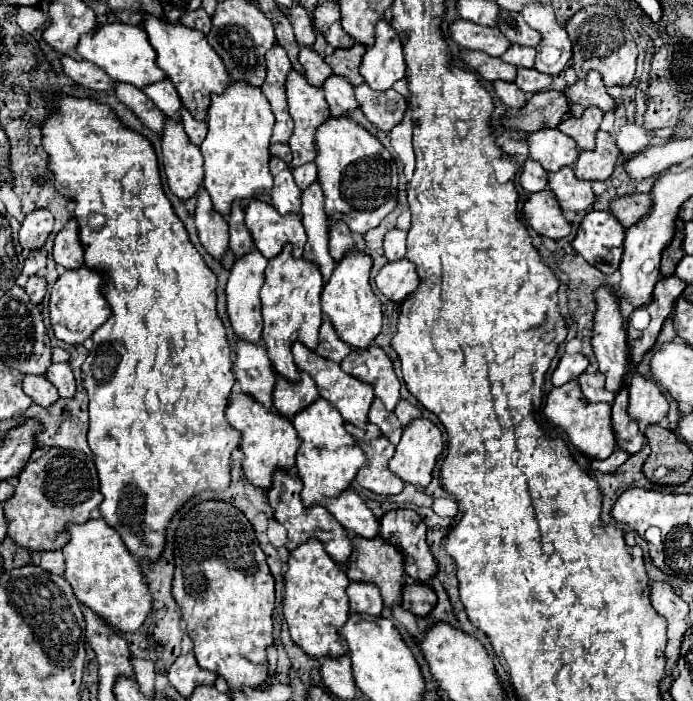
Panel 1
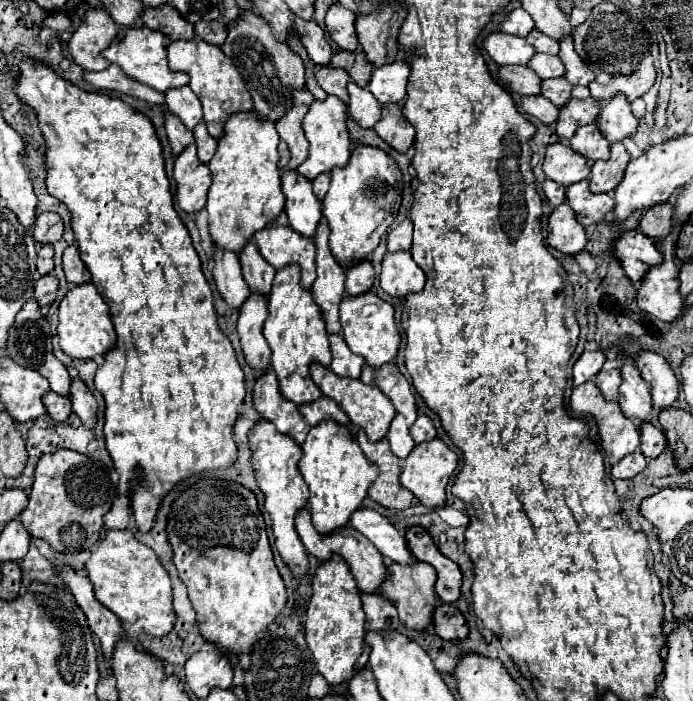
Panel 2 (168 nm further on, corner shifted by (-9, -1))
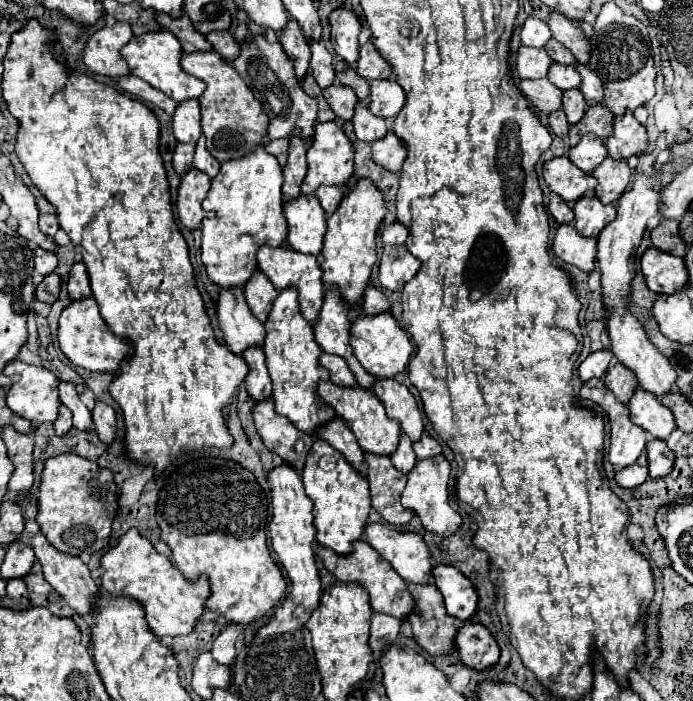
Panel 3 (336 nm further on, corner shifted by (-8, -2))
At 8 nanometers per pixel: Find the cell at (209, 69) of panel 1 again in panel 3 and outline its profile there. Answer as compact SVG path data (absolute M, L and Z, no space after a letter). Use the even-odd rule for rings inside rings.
M214 50L184 54L180 60L180 66L182 66L182 70L200 78L206 84L204 94L198 98L200 108L202 108L202 132L206 136L206 142L204 142L204 136L200 136L200 140L196 142L194 168L198 168L204 174L208 174L210 178L214 178L216 172L220 170L220 162L226 162L232 158L242 158L242 156L250 154L258 144L264 142L268 116L264 114L260 102L254 98L252 90L236 74L236 70L224 58L220 58L220 54L216 54Z

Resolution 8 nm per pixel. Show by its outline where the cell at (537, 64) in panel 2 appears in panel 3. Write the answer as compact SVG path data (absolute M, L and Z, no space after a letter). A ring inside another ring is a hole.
M552 64L548 68L548 80L560 88L560 90L568 90L568 88L578 88L580 84L580 76L572 66L564 66L564 64Z

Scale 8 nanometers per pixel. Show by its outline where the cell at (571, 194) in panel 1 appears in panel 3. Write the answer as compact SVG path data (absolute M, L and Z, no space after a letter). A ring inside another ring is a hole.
M584 196L574 202L574 226L582 236L598 236L600 230L616 218L612 204L602 204L596 196Z

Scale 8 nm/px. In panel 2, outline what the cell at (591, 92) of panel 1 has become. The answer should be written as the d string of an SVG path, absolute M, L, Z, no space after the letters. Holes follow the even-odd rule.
M615 95L601 107L601 117L597 119L597 127L605 135L609 143L619 143L625 137L635 135L639 121L633 117L629 109L629 101L625 95Z

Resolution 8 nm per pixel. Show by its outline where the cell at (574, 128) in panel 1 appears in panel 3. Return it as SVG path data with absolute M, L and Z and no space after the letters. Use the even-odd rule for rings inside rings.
M584 134L580 144L568 152L568 158L584 172L592 172L606 156L606 144L602 138L596 138L596 134Z

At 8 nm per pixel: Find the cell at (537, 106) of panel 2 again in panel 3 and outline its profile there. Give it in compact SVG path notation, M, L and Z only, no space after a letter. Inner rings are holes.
M556 110L556 114L548 114L548 124L556 136L566 136L568 132L568 120L562 110Z

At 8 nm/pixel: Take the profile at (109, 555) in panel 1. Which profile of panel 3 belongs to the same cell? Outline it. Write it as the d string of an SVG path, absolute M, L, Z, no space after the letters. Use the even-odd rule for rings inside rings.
M130 528L126 534L122 534L102 558L100 558L102 574L102 586L100 590L106 596L128 596L140 602L140 606L146 612L148 628L154 636L186 636L192 632L196 620L204 612L204 600L210 594L210 584L202 576L198 582L186 580L180 570L160 556L154 546L138 534L136 528Z

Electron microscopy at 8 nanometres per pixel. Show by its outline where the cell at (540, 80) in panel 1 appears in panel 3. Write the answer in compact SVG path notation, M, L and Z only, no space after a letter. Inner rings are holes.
M564 90L562 92L562 110L568 116L568 122L574 124L584 116L586 110L586 100L580 90Z

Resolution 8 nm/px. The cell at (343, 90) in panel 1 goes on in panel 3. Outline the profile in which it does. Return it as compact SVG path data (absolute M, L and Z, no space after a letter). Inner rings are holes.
M362 100L356 104L352 126L354 126L356 138L364 140L364 142L374 142L374 140L382 138L386 134L386 130L388 130L386 120L380 118L380 116L374 116L368 110L368 102L362 102Z

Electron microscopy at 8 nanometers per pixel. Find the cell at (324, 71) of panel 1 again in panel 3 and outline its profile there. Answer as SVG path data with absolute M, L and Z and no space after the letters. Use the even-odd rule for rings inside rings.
M334 82L332 86L322 90L326 102L334 110L334 114L342 120L352 120L354 116L354 104L356 104L356 94L348 86L340 86L340 82Z

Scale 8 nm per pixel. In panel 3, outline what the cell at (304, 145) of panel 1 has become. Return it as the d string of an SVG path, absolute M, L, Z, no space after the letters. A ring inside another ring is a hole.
M336 120L316 122L314 136L308 148L308 174L302 182L302 194L314 194L320 184L336 184L342 186L354 172L354 148L352 142L346 138L344 130L336 124Z

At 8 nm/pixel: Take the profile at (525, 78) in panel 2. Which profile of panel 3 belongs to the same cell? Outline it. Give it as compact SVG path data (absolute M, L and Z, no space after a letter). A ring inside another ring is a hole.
M546 78L520 80L520 92L528 98L528 102L536 110L540 110L544 114L558 110L562 104L562 92L554 84L550 84L550 80L546 80Z

